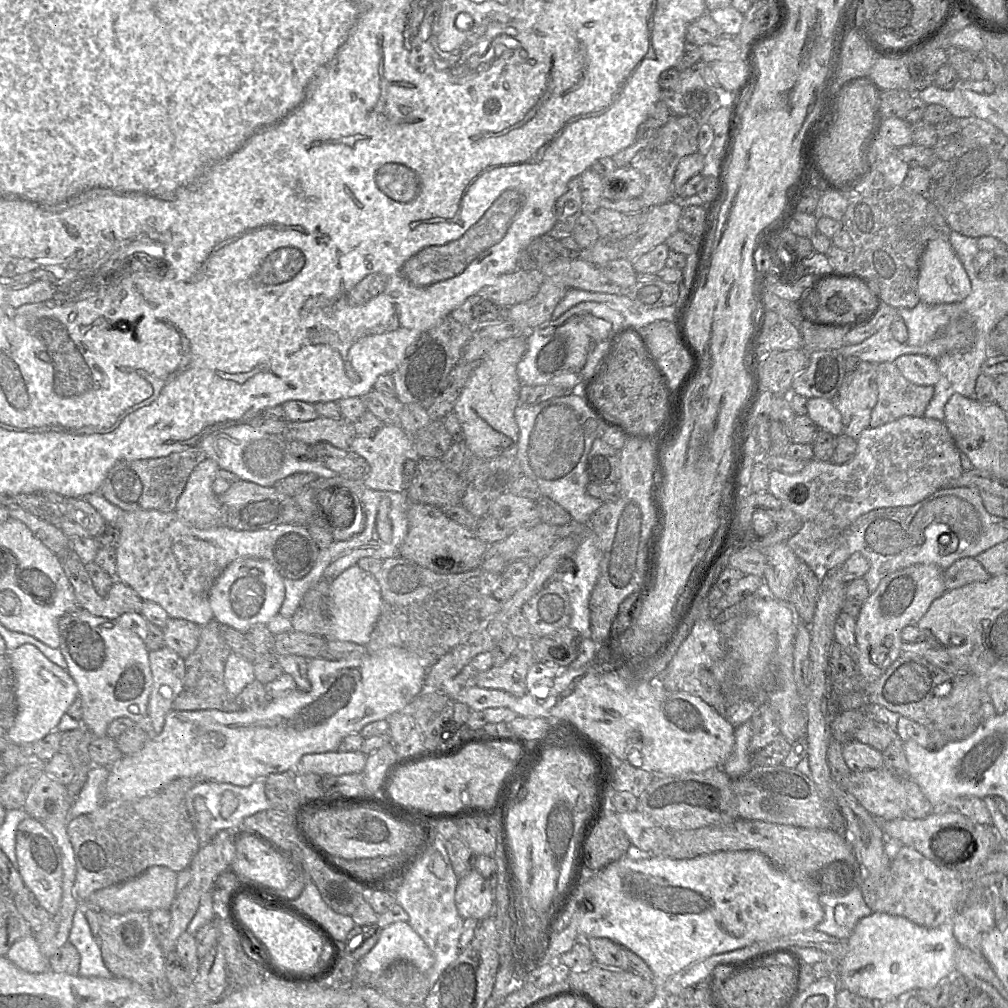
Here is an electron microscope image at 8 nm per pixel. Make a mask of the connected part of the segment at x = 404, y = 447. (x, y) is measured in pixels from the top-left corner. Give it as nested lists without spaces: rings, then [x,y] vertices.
[[[385,424],[373,437],[356,435],[350,450],[366,459],[370,466],[368,477],[363,485],[368,489],[392,492],[406,492],[403,478],[403,464],[406,460],[417,461],[411,436],[399,424]]]

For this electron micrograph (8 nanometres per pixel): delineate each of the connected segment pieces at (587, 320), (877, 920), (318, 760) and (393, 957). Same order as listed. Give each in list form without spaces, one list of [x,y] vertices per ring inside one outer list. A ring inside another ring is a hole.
[[[582,302],[570,308],[557,319],[551,319],[527,334],[527,350],[517,365],[517,374],[522,385],[555,385],[566,390],[583,392],[590,383],[602,362],[608,356],[615,338],[626,326],[623,315],[601,302]]]
[[[873,912],[871,915],[862,918],[856,925],[854,932],[849,938],[849,950],[845,957],[839,960],[840,964],[840,989],[848,989],[850,992],[859,995],[861,997],[868,998],[873,1002],[886,1002],[893,999],[896,999],[900,995],[906,992],[916,992],[921,989],[929,989],[941,981],[944,981],[948,978],[951,978],[956,974],[956,963],[955,963],[955,954],[958,948],[958,942],[954,936],[953,928],[951,922],[946,922],[936,928],[926,928],[920,926],[907,918],[890,915],[881,912]]]
[[[361,751],[310,753],[303,755],[294,769],[298,772],[339,776],[361,773],[366,761],[367,755]]]
[[[398,921],[382,928],[376,945],[358,961],[357,974],[350,986],[369,985],[372,974],[380,974],[397,961],[408,961],[422,972],[429,971],[435,963],[433,952],[408,922]]]

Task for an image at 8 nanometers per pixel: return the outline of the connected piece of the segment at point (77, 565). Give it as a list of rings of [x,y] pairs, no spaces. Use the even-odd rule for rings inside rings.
[[[73,551],[58,558],[73,587],[79,608],[94,616],[112,620],[128,612],[141,612],[143,600],[128,585],[116,579],[108,593],[101,596],[93,587],[84,564]]]

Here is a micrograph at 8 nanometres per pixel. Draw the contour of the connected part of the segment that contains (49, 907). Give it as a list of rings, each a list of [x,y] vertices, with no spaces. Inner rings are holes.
[[[28,817],[24,819],[16,832],[16,867],[27,887],[38,903],[51,915],[59,910],[62,899],[62,854],[53,835],[42,822]]]

